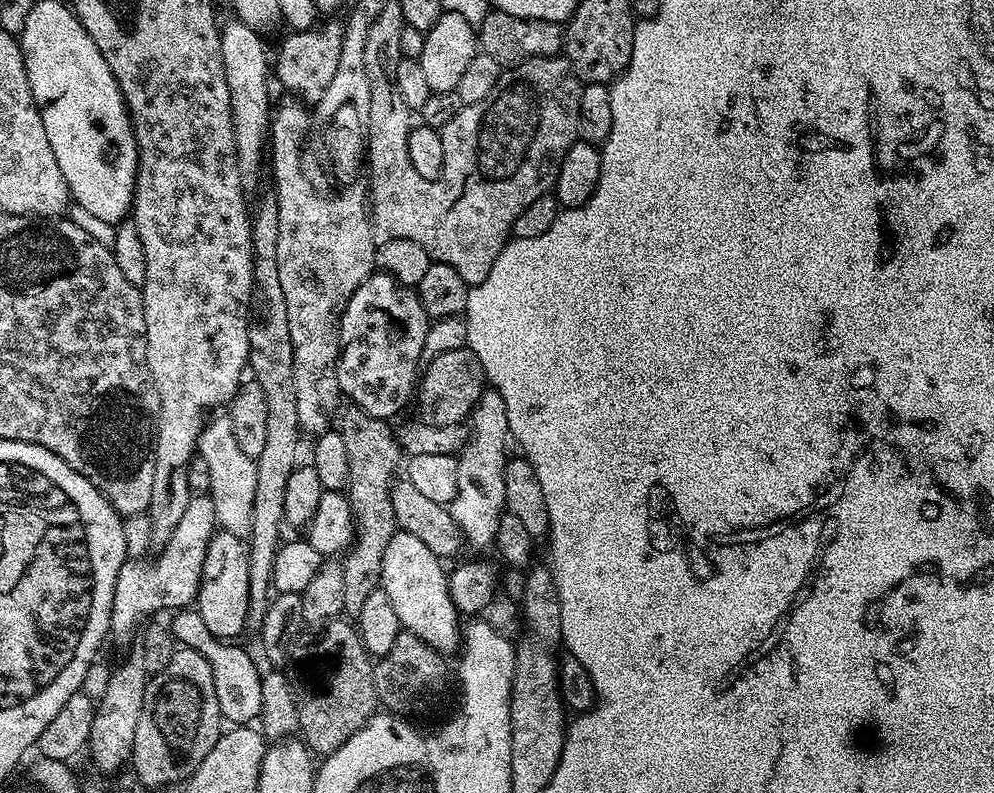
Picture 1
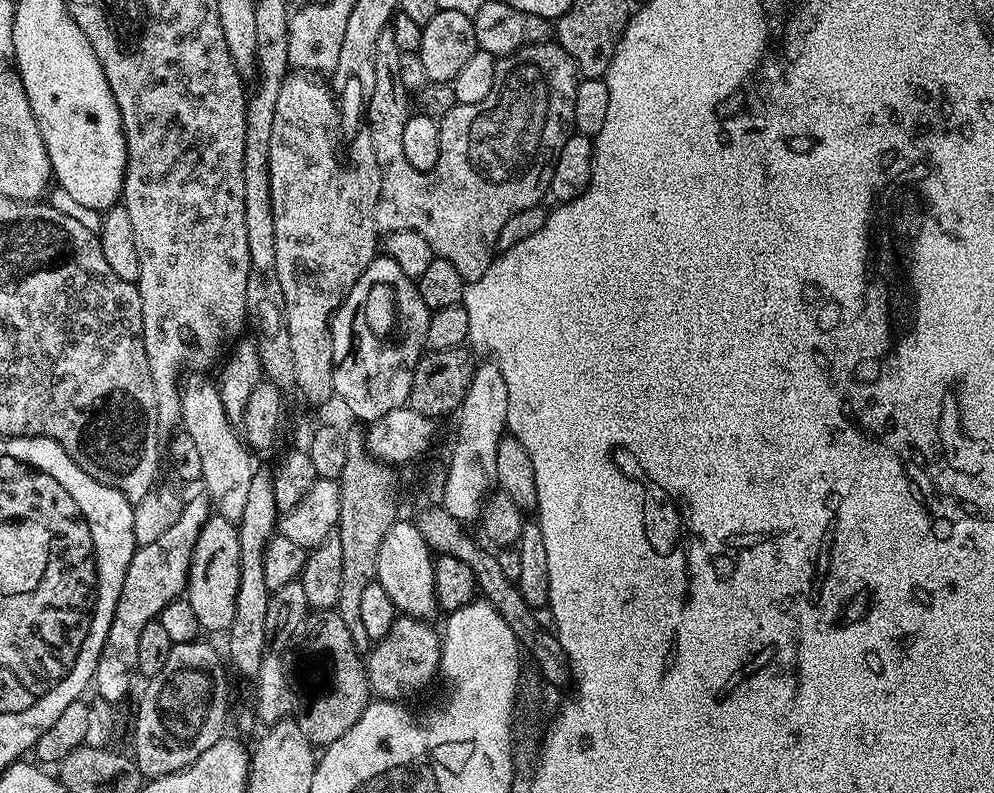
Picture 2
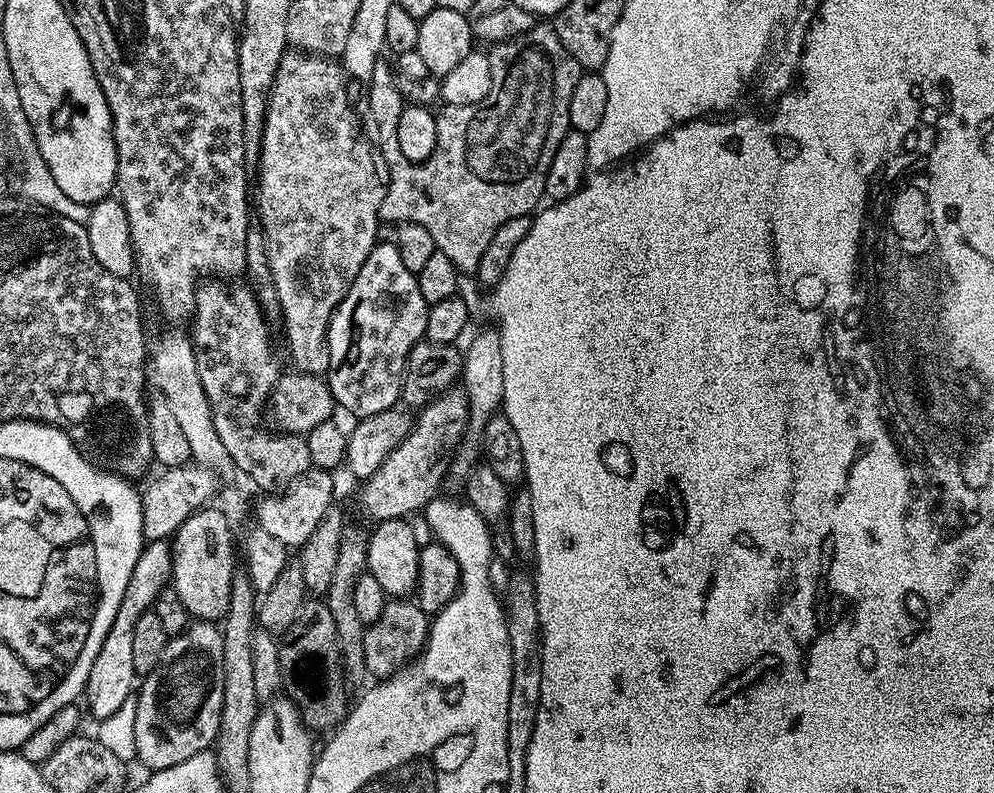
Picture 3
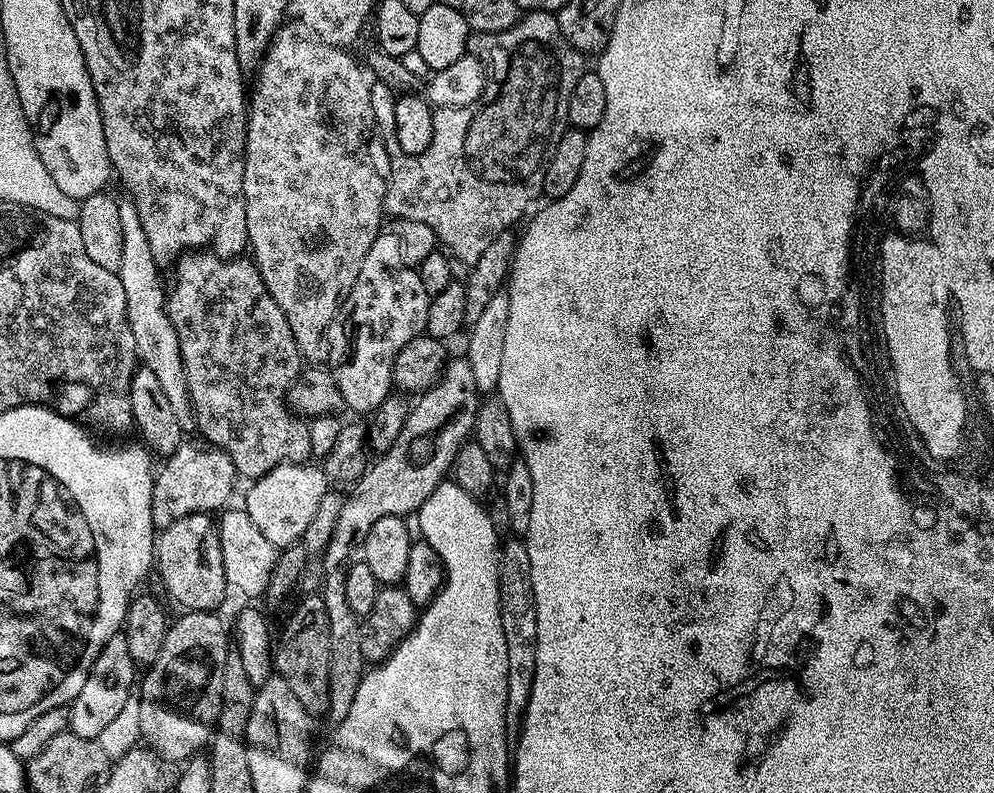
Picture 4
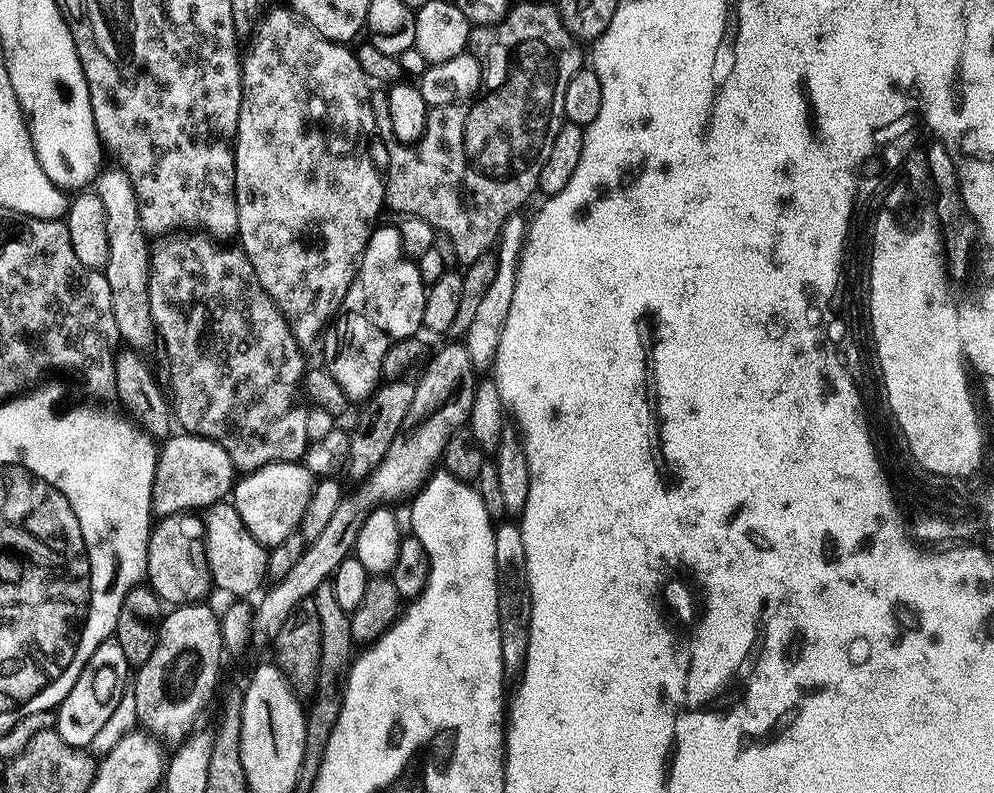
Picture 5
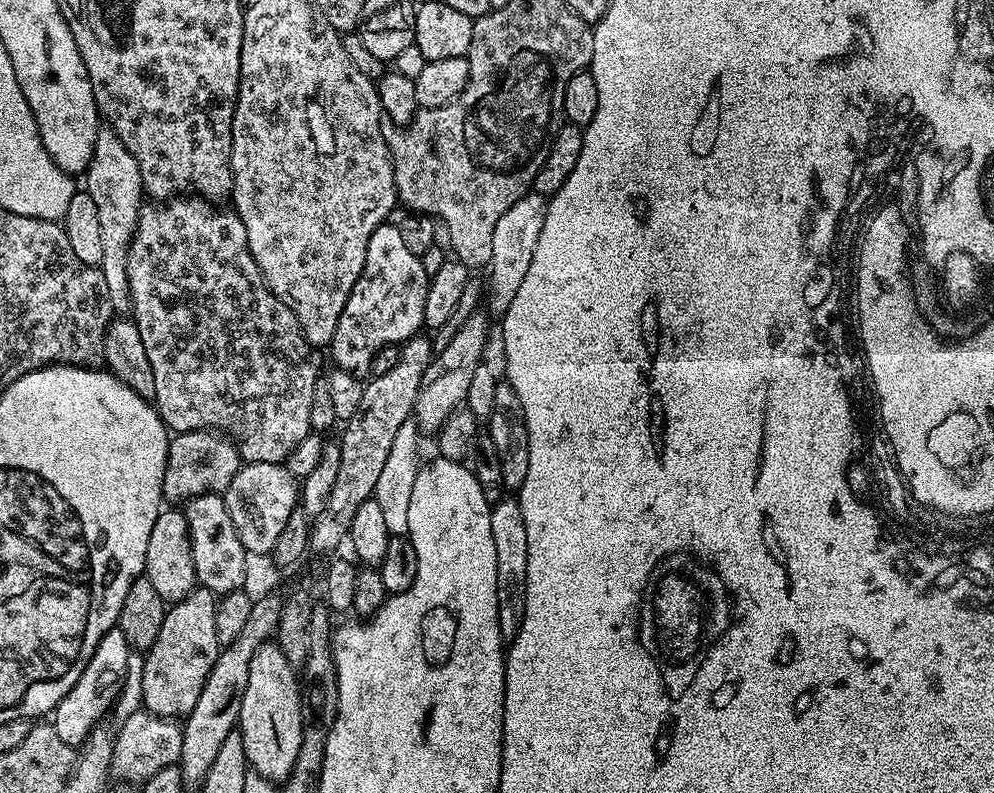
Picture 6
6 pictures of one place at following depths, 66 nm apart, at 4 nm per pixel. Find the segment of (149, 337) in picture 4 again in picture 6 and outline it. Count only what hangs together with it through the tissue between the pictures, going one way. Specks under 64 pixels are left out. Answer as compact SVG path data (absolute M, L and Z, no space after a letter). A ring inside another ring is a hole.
M114 134L97 135L94 142L92 161L86 169L88 184L86 191L94 198L94 206L98 206L98 223L102 230L102 262L99 264L101 274L106 278L106 290L117 313L129 311L128 299L128 251L132 245L132 235L136 233L136 223L140 217L140 209L146 200L142 174L138 170L138 162L126 146L122 146L122 138Z

